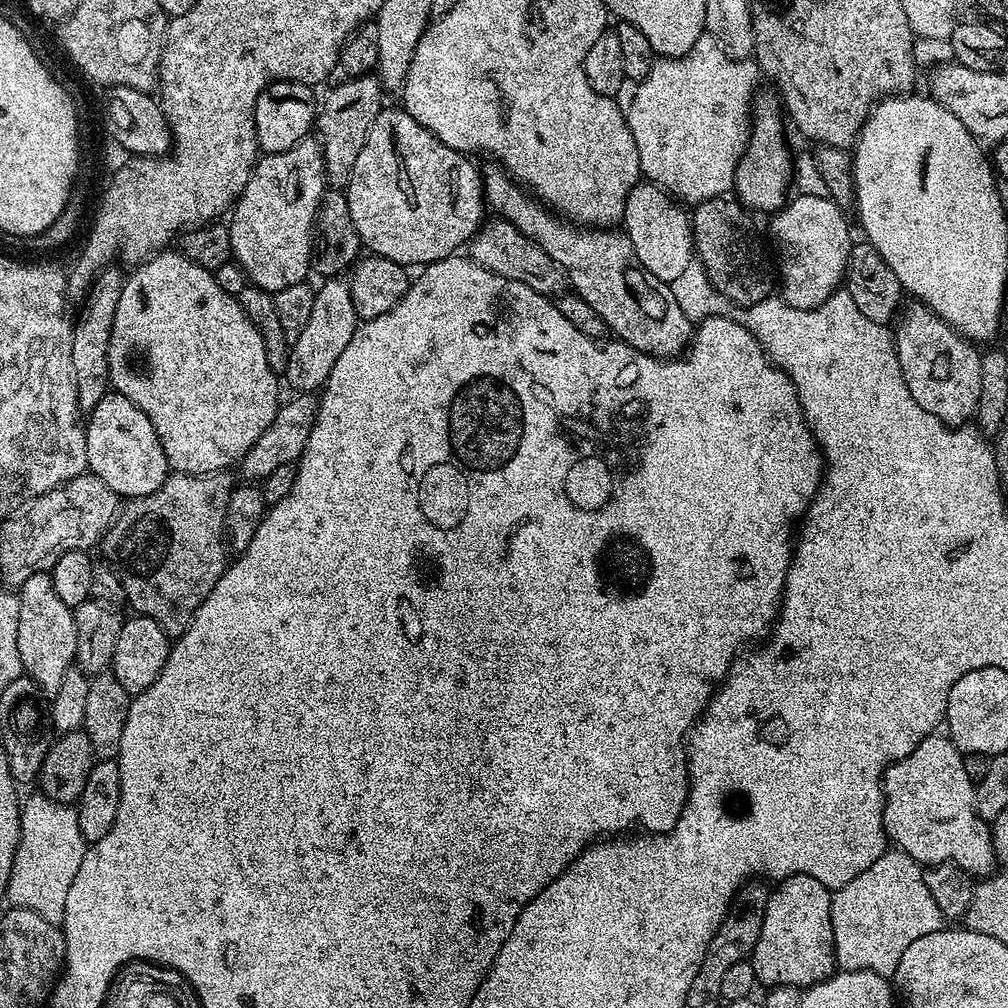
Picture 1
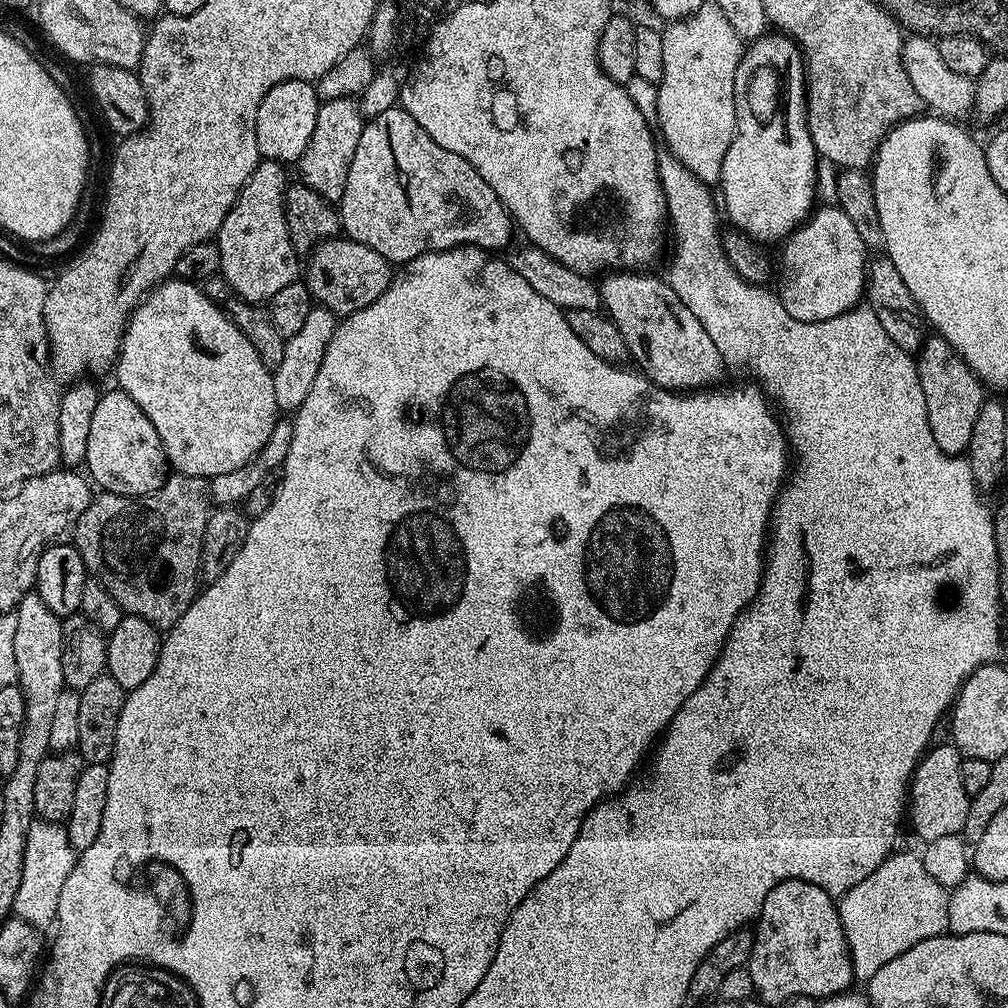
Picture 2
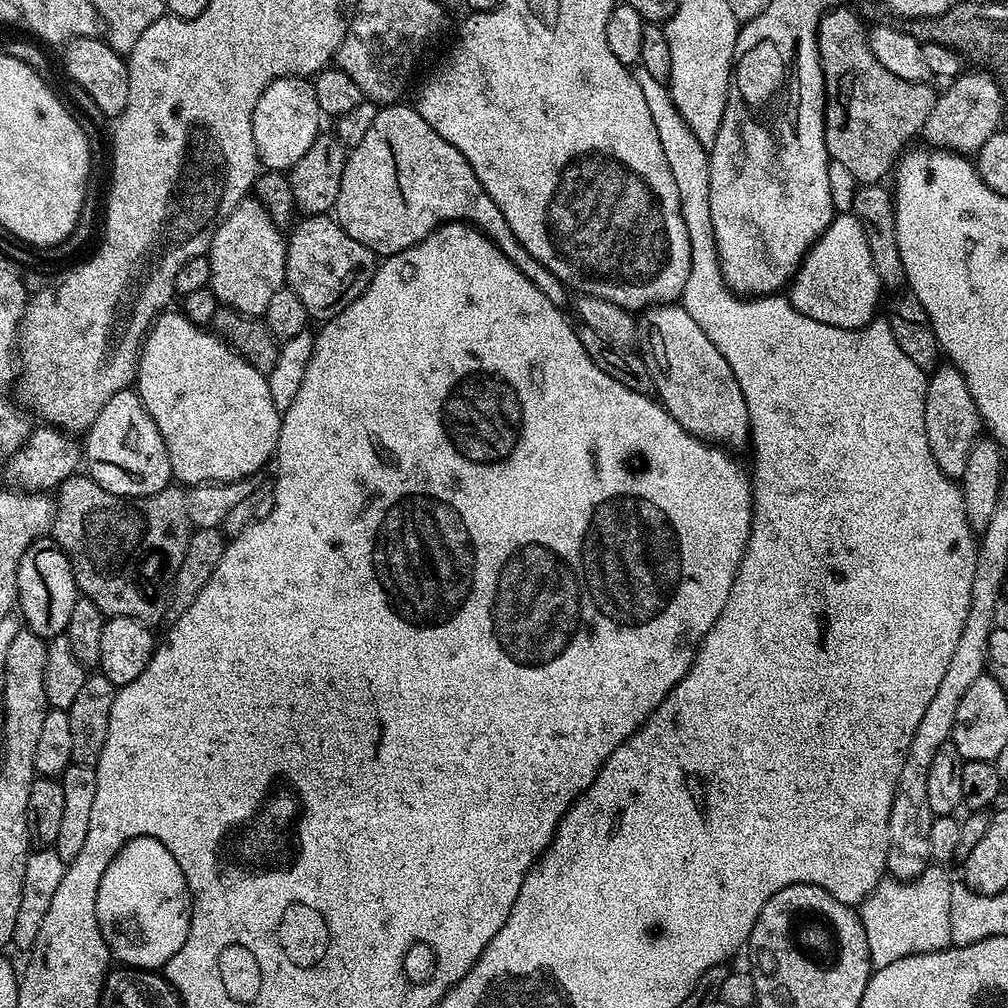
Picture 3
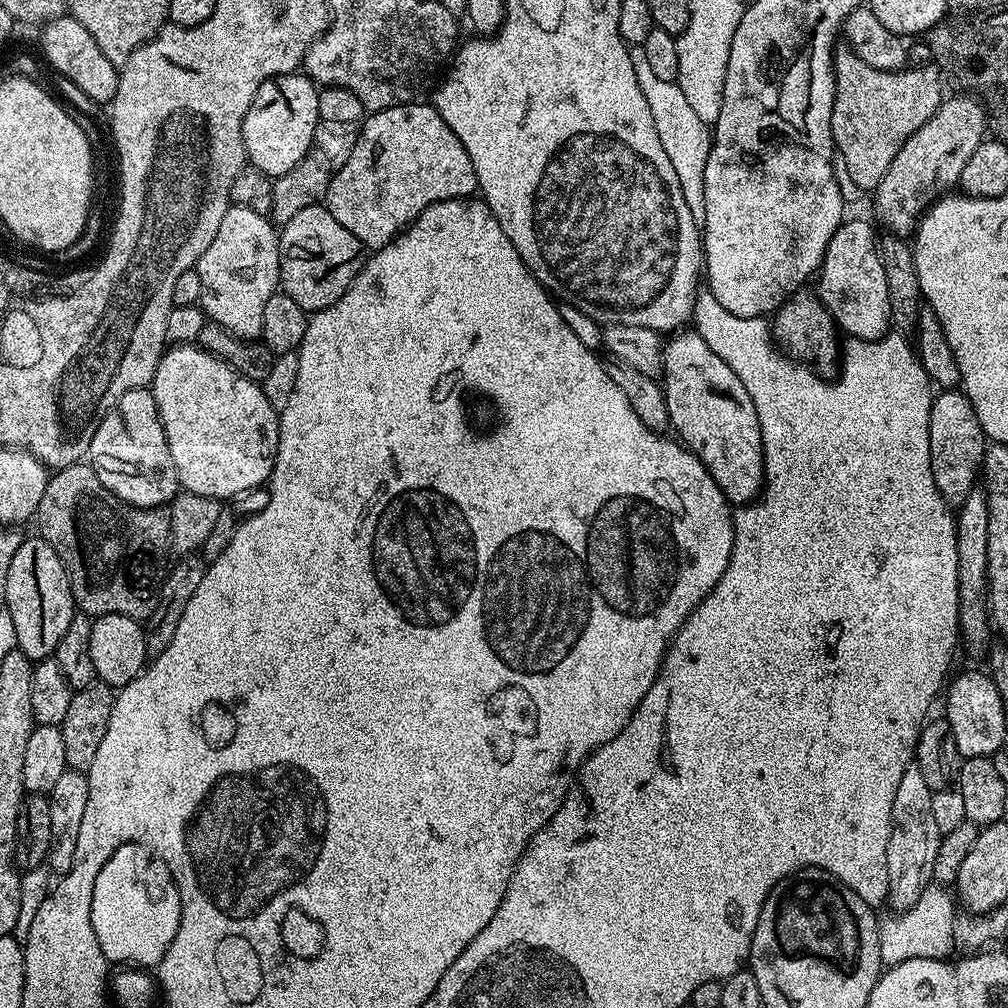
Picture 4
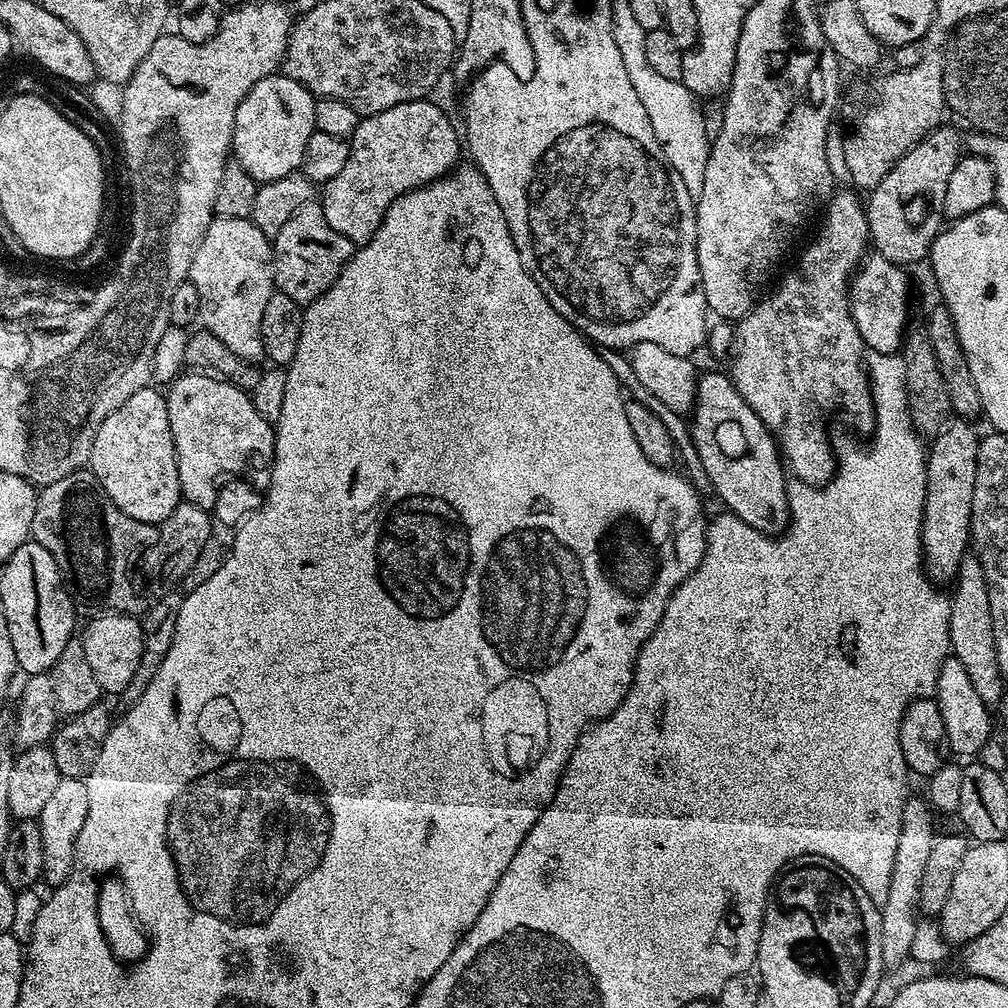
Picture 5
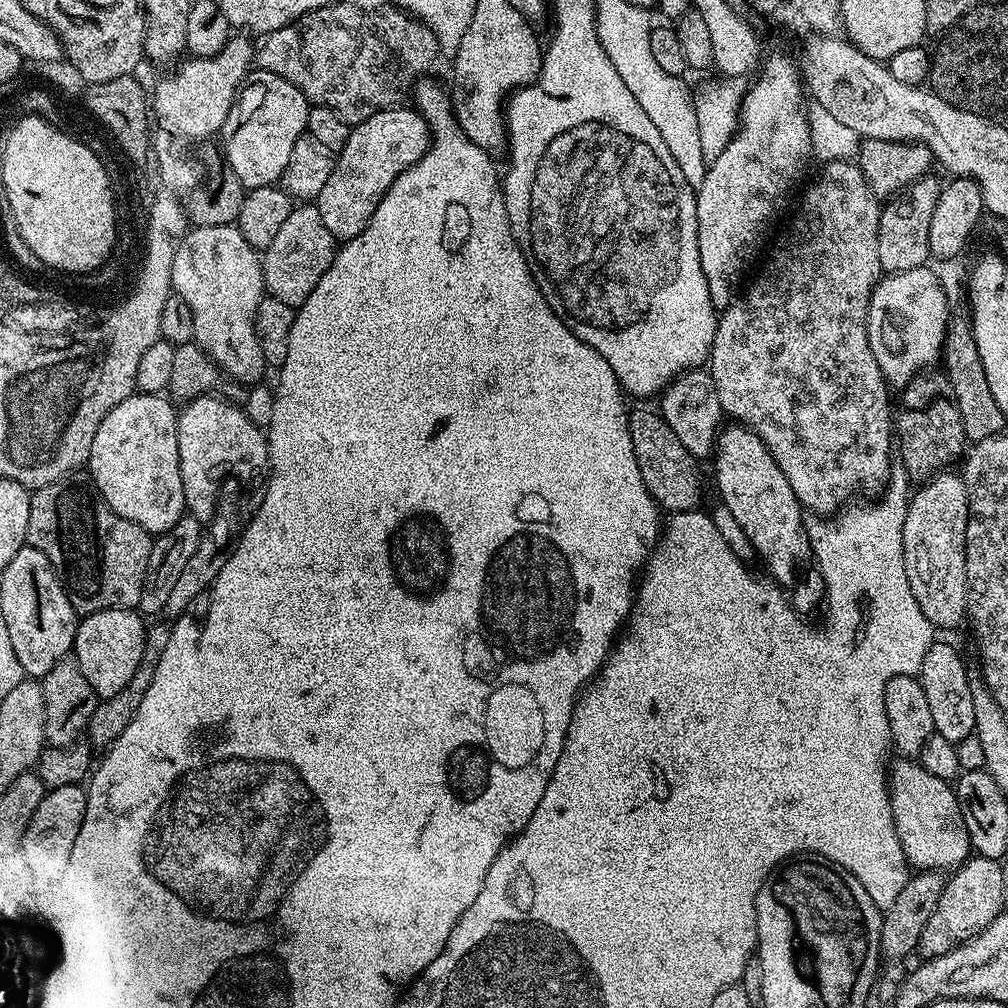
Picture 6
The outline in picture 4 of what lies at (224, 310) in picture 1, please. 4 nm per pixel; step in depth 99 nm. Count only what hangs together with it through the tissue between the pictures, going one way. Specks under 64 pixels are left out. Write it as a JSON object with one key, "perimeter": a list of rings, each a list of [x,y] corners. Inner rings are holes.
{"perimeter":[[[181,344],[169,347],[165,351],[164,357],[158,362],[158,370],[152,379],[150,391],[154,402],[158,406],[160,421],[164,424],[166,442],[170,446],[170,458],[174,458],[176,482],[183,491],[190,494],[202,494],[206,498],[214,498],[221,502],[227,502],[231,496],[240,496],[243,492],[248,492],[251,488],[258,487],[259,484],[260,487],[267,485],[268,481],[272,479],[274,462],[278,454],[278,442],[280,441],[280,417],[277,408],[270,406],[263,387],[257,381],[246,378],[241,372],[235,372],[226,362],[222,362],[216,356],[211,356],[209,352],[204,351],[199,346]]]}

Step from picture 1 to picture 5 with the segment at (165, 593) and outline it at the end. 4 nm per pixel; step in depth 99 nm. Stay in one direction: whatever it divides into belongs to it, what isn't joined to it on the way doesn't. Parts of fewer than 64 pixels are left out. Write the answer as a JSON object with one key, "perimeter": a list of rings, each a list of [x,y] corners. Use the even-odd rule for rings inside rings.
{"perimeter":[[[81,470],[39,489],[31,539],[50,550],[72,595],[72,605],[77,613],[122,612],[126,616],[139,617],[146,607],[146,584],[142,579],[144,555],[150,546],[154,546],[154,542],[158,542],[159,533],[157,525],[138,522],[138,518],[122,514],[122,510],[118,510],[118,506],[114,506],[114,502],[104,493],[96,475],[90,470]]]}

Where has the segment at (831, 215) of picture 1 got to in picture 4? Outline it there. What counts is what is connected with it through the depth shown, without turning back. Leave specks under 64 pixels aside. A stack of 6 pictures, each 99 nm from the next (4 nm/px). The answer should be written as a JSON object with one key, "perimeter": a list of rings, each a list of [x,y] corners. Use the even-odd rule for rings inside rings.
{"perimeter":[[[848,218],[840,225],[834,238],[830,238],[815,284],[815,295],[832,315],[841,333],[849,332],[849,337],[858,340],[876,340],[889,331],[886,270],[882,270],[878,232],[866,221]]]}

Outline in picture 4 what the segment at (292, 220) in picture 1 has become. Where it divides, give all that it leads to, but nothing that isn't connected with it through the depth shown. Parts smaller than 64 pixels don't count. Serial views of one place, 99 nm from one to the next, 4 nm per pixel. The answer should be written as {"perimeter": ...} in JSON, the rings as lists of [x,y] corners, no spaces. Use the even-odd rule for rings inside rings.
{"perimeter":[[[229,207],[214,242],[195,266],[202,278],[199,305],[211,323],[230,330],[242,340],[254,340],[262,330],[266,302],[280,288],[280,238],[278,228],[268,216],[254,210]]]}

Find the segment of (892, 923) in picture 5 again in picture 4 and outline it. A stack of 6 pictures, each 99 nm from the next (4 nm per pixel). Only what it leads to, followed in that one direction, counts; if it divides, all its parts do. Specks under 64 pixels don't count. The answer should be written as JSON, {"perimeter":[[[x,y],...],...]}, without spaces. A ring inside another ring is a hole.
{"perimeter":[[[915,764],[908,766],[898,782],[891,807],[891,834],[886,846],[887,903],[893,911],[904,911],[914,906],[922,891],[933,883],[934,861],[943,836],[933,817],[934,790],[928,787],[926,778]]]}

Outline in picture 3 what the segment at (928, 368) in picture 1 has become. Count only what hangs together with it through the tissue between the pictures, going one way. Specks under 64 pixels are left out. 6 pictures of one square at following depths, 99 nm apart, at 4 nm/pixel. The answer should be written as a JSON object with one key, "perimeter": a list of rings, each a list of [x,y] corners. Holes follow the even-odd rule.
{"perimeter":[[[941,366],[928,376],[926,390],[926,442],[930,442],[930,454],[934,454],[934,462],[938,462],[938,470],[942,474],[959,478],[966,470],[966,462],[970,452],[974,450],[977,440],[982,436],[982,421],[978,414],[978,406],[974,406],[974,398],[970,398],[970,386],[966,386],[966,378],[954,367]]]}

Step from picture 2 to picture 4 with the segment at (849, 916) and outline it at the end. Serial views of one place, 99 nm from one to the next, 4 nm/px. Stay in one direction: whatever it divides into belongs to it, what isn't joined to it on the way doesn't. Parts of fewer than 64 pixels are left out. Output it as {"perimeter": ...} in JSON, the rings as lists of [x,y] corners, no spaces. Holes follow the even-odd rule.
{"perimeter":[[[933,882],[922,891],[922,896],[914,906],[889,914],[885,920],[883,917],[879,921],[881,965],[901,964],[914,958],[949,959],[956,952],[954,944],[954,926],[958,917],[956,908],[958,909],[958,904],[953,893],[947,887]]]}

